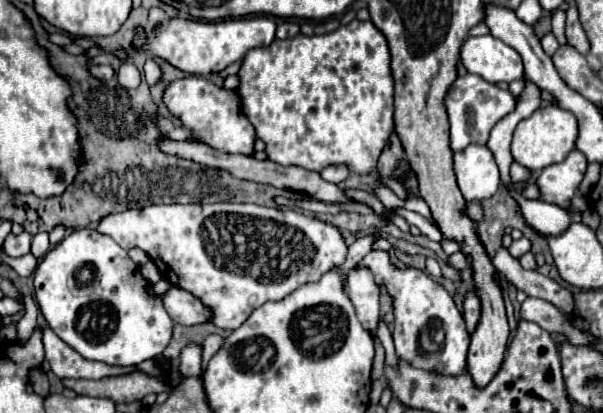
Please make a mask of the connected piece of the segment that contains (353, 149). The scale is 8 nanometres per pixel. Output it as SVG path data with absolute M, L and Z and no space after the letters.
M353 19L349 25L343 25L339 29L335 29L333 33L325 33L325 35L295 35L295 39L275 39L269 47L259 47L259 49L251 49L245 59L243 65L239 69L239 95L243 101L243 111L249 117L249 121L253 123L257 137L265 141L267 145L267 155L271 161L279 163L279 165L297 165L297 167L305 167L311 171L321 171L329 165L347 165L351 171L359 173L359 175L369 175L373 173L377 159L385 147L385 141L389 137L389 133L393 131L393 75L391 75L391 55L389 55L389 47L387 47L387 39L385 35L371 23L371 21L357 21Z

